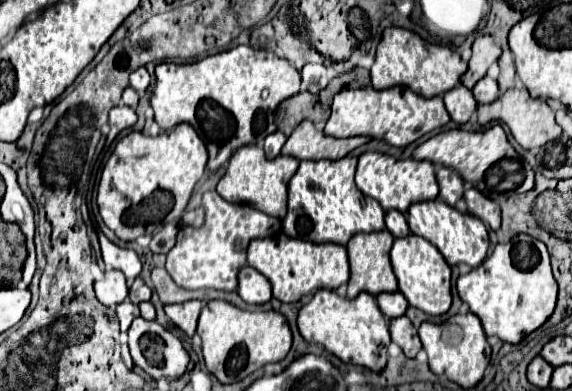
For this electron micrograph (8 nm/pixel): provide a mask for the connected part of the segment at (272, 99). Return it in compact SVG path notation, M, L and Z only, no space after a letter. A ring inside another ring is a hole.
M239 45L231 51L221 51L209 55L197 63L177 65L177 63L159 63L155 67L157 85L151 95L151 107L155 111L155 121L161 129L173 129L179 123L189 123L203 137L209 149L207 169L219 169L231 153L243 145L261 145L267 135L277 131L273 113L283 99L289 99L301 89L301 73L283 57L277 57L273 51L253 49L249 45Z

